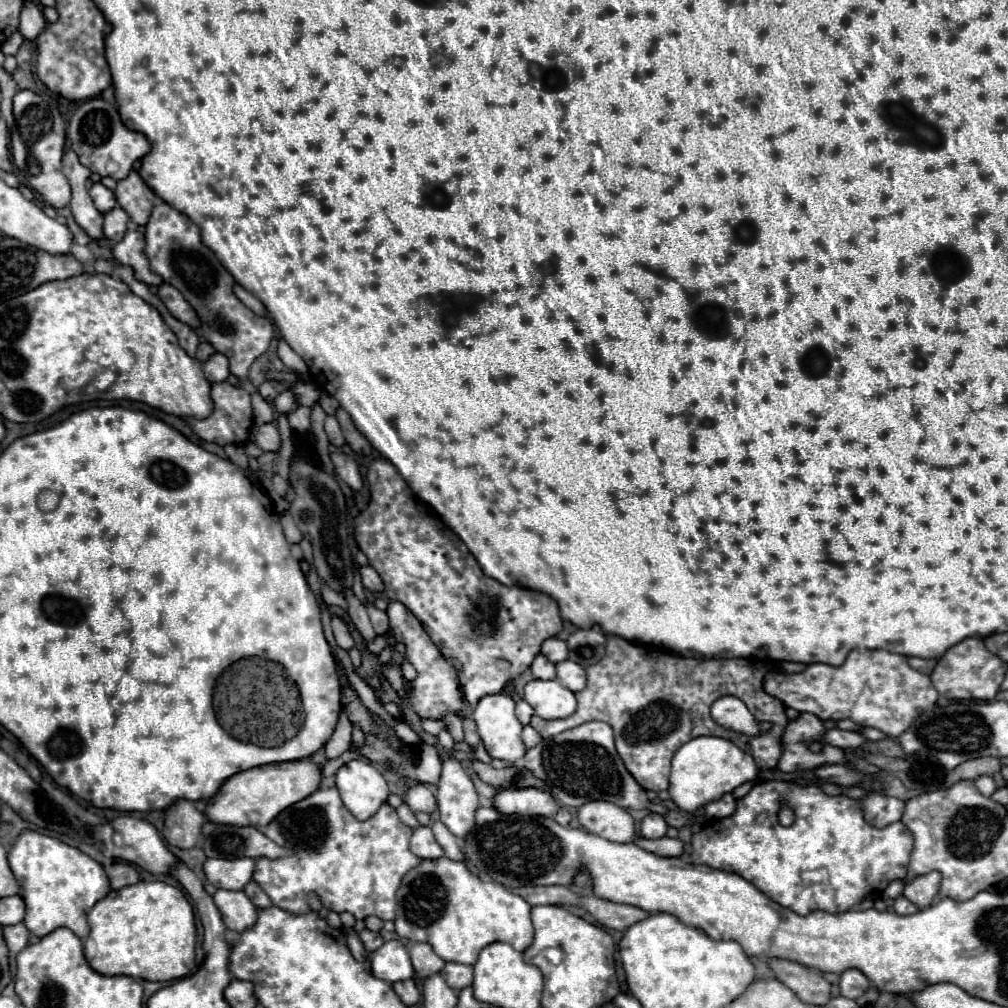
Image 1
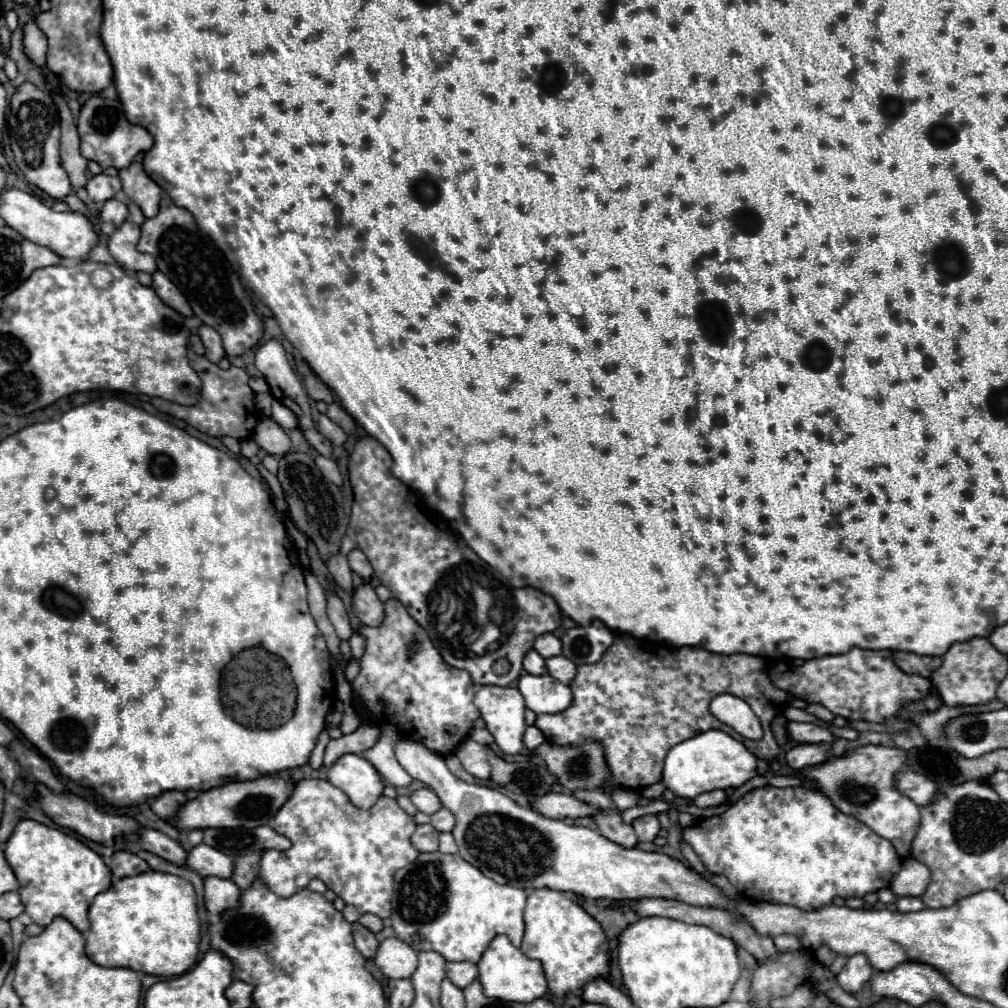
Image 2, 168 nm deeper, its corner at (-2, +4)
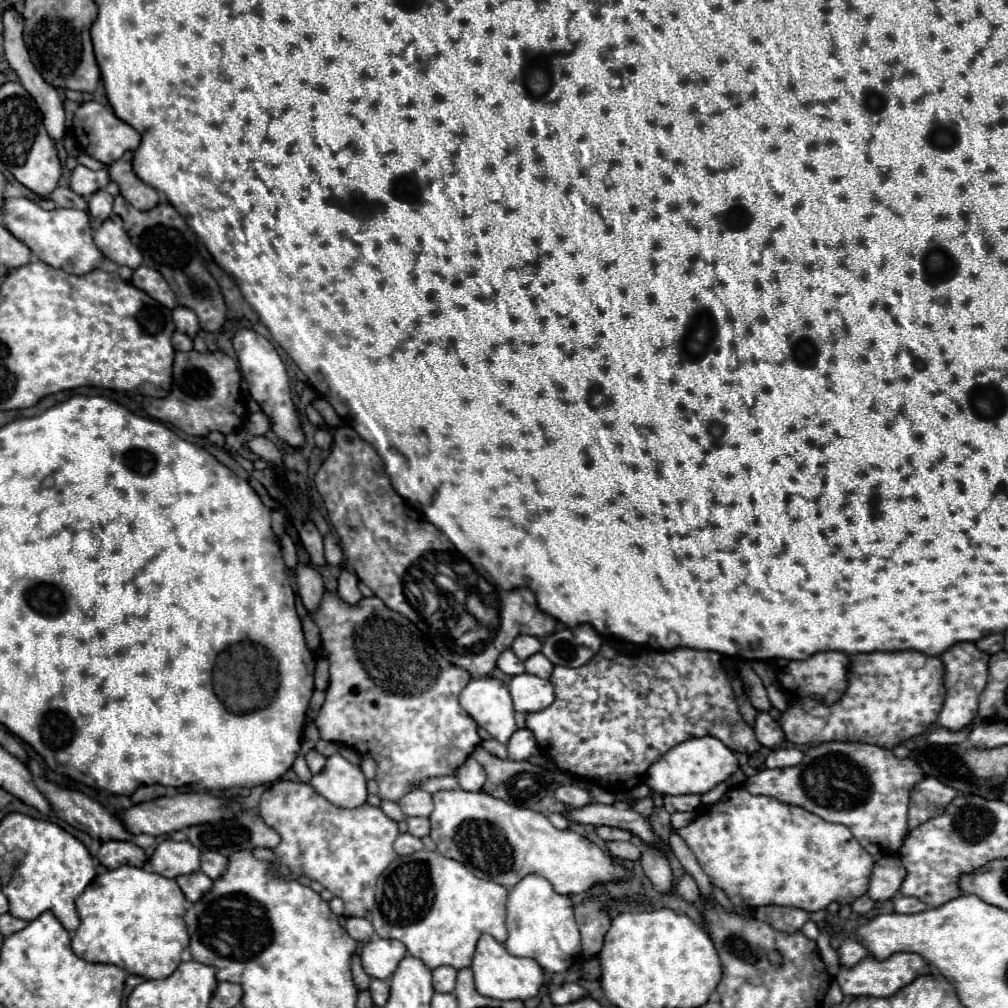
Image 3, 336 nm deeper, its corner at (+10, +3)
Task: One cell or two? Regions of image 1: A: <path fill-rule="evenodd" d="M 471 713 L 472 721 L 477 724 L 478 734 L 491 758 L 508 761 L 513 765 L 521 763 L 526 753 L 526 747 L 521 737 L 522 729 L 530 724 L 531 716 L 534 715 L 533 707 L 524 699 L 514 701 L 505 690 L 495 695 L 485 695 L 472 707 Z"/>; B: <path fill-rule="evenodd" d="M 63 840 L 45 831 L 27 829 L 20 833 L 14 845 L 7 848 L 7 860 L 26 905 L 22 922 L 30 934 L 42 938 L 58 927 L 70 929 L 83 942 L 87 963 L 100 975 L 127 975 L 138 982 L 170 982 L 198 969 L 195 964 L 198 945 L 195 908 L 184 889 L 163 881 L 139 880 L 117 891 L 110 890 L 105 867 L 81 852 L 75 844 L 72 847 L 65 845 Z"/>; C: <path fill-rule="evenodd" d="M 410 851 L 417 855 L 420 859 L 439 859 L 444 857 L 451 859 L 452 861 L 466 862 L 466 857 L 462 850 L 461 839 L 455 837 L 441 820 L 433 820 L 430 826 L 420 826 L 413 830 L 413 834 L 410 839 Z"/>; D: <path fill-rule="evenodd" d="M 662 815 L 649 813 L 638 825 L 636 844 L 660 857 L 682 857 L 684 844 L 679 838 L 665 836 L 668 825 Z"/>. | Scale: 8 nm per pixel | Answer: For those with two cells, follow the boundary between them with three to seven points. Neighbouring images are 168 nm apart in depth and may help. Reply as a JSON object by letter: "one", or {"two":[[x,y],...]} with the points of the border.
{"A":{"two":[[516,701],[515,715],[524,725]]},"B":{"two":[[110,890],[88,911],[86,920],[89,931],[83,943]]},"C":{"two":[[430,826],[434,839],[444,855]]},"D":{"two":[[637,835],[645,838],[664,836]]}}

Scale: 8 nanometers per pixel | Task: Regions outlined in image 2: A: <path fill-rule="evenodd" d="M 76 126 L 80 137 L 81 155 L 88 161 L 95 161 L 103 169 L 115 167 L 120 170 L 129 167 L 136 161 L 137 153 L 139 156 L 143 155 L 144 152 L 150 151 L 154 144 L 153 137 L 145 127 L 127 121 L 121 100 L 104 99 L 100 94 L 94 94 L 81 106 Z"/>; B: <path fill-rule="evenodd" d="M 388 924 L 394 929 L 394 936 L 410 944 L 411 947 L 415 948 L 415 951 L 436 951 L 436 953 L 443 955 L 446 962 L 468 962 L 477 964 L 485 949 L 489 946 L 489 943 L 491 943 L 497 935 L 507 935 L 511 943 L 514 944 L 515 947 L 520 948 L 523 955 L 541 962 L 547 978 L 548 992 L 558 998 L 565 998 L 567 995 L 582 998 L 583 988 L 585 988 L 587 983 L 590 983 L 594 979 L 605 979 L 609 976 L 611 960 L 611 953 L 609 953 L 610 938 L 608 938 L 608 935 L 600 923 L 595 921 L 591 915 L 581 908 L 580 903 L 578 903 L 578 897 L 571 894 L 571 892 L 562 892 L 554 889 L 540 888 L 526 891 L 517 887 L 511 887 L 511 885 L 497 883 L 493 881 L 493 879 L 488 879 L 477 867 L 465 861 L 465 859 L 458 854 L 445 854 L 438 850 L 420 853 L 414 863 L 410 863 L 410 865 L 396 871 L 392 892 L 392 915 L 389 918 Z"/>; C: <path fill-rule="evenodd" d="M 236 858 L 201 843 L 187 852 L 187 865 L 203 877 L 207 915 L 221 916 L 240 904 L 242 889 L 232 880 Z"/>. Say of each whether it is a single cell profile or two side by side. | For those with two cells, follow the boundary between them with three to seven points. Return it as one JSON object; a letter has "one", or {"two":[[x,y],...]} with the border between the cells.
{"A":"one","B":{"two":[[529,891],[523,908],[523,935],[520,947]]},"C":{"two":[[203,879],[207,876],[218,876],[231,880]]}}

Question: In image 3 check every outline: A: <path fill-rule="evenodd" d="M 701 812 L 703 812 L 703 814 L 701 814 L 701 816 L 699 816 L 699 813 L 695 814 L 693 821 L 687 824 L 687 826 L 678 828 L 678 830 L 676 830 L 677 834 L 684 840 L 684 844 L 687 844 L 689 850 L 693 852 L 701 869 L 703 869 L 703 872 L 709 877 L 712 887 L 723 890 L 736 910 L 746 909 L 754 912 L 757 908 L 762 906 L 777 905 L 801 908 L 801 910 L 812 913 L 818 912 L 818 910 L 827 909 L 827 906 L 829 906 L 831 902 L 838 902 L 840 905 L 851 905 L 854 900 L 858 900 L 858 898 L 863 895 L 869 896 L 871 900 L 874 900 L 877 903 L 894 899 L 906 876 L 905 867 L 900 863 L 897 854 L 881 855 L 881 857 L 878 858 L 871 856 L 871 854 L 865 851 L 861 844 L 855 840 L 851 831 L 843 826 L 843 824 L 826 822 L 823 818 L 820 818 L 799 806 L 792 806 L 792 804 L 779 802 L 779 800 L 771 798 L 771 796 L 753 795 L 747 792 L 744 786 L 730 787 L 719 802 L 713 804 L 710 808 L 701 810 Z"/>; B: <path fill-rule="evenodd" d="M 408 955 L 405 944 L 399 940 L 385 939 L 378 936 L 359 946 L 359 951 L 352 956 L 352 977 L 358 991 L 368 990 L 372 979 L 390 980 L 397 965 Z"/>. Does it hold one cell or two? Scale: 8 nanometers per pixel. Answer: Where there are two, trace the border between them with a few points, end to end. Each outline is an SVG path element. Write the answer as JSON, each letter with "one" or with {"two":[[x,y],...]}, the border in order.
{"A":{"two":[[877,858],[870,870],[866,894]]},"B":{"two":[[358,954],[362,969],[371,979]]}}

